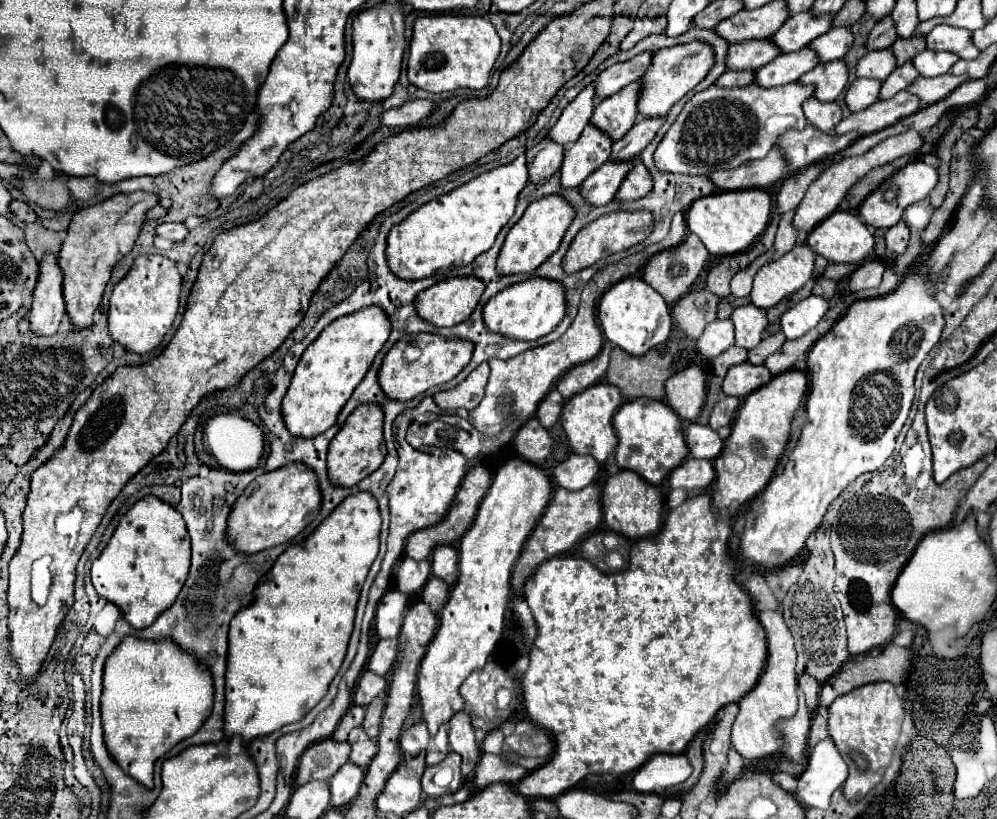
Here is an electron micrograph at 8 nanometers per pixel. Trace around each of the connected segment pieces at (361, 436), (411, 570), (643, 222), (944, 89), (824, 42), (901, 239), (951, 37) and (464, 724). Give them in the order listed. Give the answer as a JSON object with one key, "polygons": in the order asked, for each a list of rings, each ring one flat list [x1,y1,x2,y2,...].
{"polygons":[[[368,402,360,404,340,428,336,438,330,442,328,450,328,474,334,484,338,486,354,486,374,470,382,466,386,458,386,444,384,444,384,410,380,404]],[[406,556,398,568,398,590,406,594,416,594,424,588,424,584,428,582,428,576,430,576,428,560,416,562]],[[618,210,618,212,612,212,612,214,604,214,598,220,584,226,576,234,568,254,564,256,564,270,568,270,572,274,572,272,578,272,578,270,584,270,584,268,592,266,594,262,598,262,600,258,604,258,608,254,628,250,630,246,634,246,634,244,642,242,644,238,648,238,652,228,654,228,654,216,648,210,636,210,636,212]],[[944,74,944,76,936,76,936,78,918,76,918,78,914,80,914,84,908,86,908,92,920,96,922,104,928,106,928,104,934,104,934,102,944,100,952,90,956,90,956,88,958,88,960,84,964,84,966,80,968,80,968,74,962,74,962,76]],[[830,28,824,36,818,36,816,40,810,42,810,48,818,52,820,62,830,62,844,58,848,48,852,46,854,36,850,28]],[[898,222,890,230,886,230,886,246,888,246,888,252,894,252,896,256,904,254,906,246,908,246,908,238,910,238,910,230,908,230,908,226,904,222]],[[940,24,926,36,928,48,932,50,948,50,954,54,960,54,964,60,972,60,980,54,980,50,972,42,972,32,964,28,954,28]],[[460,710,448,722,448,740,450,748,462,756,462,770,464,776,472,774,478,760,480,760,480,746,476,742,476,730,472,726,470,714]]]}

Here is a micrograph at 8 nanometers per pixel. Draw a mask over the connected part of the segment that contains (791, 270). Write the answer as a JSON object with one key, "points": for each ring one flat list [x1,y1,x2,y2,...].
{"points":[[806,244,794,246,782,258,764,264,754,276,752,304,758,308,776,306,782,298,798,292,814,272,814,252]]}

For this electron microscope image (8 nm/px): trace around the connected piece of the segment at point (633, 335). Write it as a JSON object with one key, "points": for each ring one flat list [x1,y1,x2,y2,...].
{"points":[[632,276,614,284,598,304,598,320,604,330,604,336,618,348,626,350,632,356,642,356,650,348,662,344,672,332,672,314,664,298,648,286,642,278]]}

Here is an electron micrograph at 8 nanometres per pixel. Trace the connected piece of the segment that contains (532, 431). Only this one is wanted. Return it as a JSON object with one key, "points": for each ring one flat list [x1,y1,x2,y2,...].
{"points":[[530,418,514,438,516,452,534,464,540,464,548,458,548,454,552,452,552,444,552,436,536,418]]}

